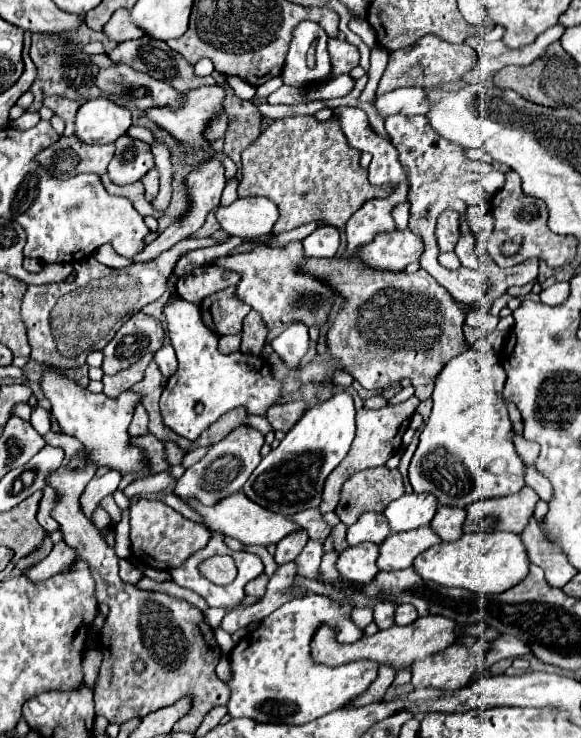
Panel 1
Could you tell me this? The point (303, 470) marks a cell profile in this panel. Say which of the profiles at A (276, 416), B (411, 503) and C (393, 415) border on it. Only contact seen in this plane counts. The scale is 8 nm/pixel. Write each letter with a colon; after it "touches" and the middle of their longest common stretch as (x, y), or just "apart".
A: touches (299, 418)
B: apart
C: touches (340, 461)

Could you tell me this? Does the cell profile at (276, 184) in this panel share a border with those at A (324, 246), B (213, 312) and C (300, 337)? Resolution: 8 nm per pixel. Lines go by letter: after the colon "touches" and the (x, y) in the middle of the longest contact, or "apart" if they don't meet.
A: touches (330, 225)
B: apart
C: apart

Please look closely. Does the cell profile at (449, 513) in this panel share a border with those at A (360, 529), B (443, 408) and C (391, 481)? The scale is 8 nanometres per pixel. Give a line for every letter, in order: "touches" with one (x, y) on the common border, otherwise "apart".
A: apart
B: touches (452, 506)
C: apart

